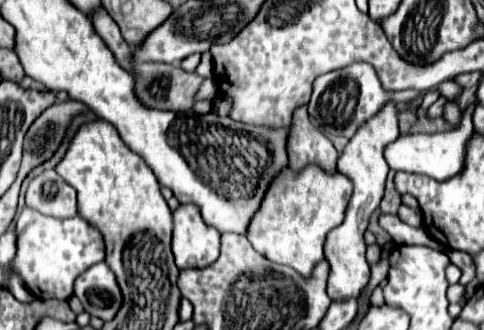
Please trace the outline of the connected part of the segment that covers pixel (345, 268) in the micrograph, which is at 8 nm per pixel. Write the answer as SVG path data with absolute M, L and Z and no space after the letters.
M388 103L386 107L380 109L378 115L368 119L358 133L350 139L346 149L342 151L338 159L338 173L346 175L352 185L354 193L348 203L348 211L344 217L344 223L328 233L326 239L326 261L330 265L330 277L328 277L328 295L332 299L344 299L344 297L358 297L364 285L370 279L370 265L366 261L366 241L364 233L368 229L370 217L378 209L382 197L384 197L384 185L386 185L386 175L388 175L388 163L384 159L384 147L400 137L398 133L398 111L394 103Z

